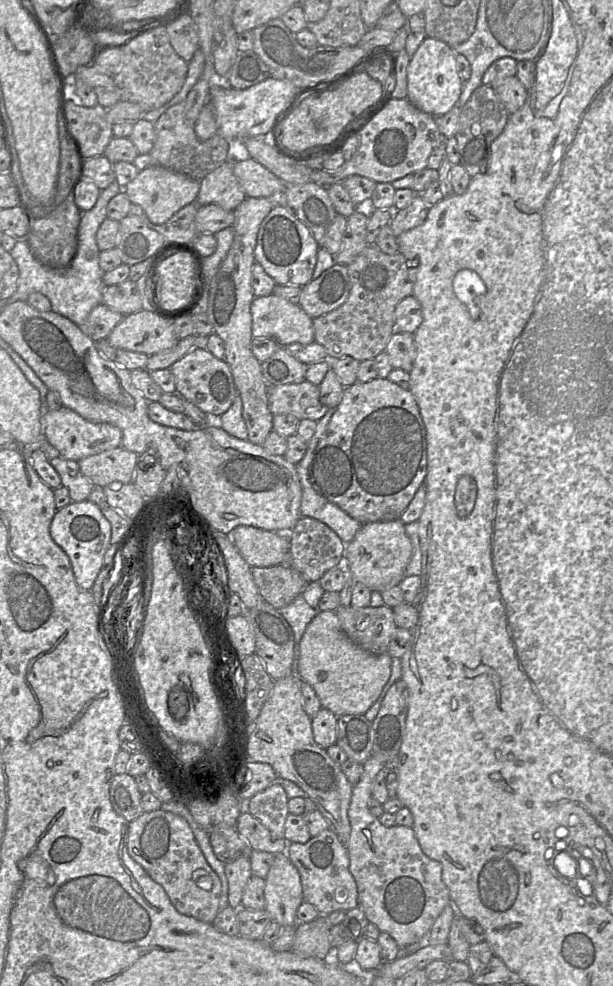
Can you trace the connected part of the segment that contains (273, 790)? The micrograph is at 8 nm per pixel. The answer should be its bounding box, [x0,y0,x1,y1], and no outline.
[245,783,288,838]

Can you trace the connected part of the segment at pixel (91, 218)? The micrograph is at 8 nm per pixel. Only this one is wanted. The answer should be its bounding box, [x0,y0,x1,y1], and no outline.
[5,180,124,326]

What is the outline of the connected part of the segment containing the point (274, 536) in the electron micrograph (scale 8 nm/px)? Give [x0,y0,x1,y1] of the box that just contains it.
[231,526,289,567]

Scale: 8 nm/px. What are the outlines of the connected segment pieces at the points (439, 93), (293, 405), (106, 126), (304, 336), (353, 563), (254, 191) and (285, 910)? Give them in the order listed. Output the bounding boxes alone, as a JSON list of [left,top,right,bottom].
[[407,37,464,117],[268,380,329,421],[66,96,113,158],[251,294,315,347],[345,519,413,591],[233,160,287,206],[265,852,303,927]]

